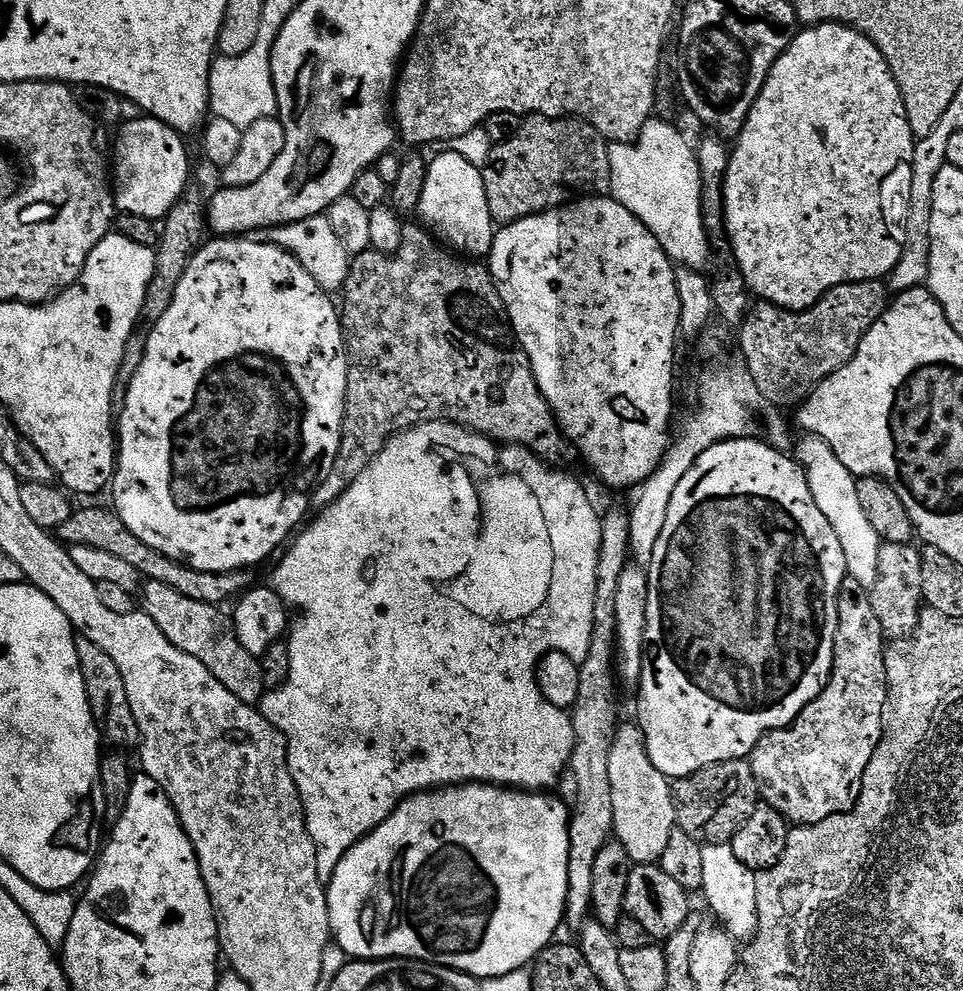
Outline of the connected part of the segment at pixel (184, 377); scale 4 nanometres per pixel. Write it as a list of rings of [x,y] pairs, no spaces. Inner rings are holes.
[[[212,238],[198,249],[186,274],[178,282],[166,314],[155,321],[150,331],[146,356],[132,382],[127,385],[124,413],[118,416],[118,459],[114,477],[117,496],[114,508],[122,522],[126,522],[128,529],[138,534],[146,546],[175,560],[183,560],[194,570],[239,572],[252,570],[255,564],[262,563],[284,539],[287,541],[305,523],[303,520],[308,512],[308,495],[312,487],[319,482],[323,472],[325,475],[326,470],[336,465],[336,459],[340,456],[344,414],[348,411],[350,357],[346,328],[337,301],[335,304],[331,299],[335,300],[293,252],[276,244],[265,244],[263,239]]]

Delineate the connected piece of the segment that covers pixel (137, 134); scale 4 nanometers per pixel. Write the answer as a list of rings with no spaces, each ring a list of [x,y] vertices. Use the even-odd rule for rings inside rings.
[[[155,118],[129,120],[119,132],[120,137],[114,140],[116,207],[124,214],[138,214],[163,221],[190,187],[194,164],[188,161],[185,137]]]

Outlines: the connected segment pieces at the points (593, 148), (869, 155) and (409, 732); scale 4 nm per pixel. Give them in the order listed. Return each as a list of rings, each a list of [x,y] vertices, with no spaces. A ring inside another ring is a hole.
[[[537,116],[525,119],[523,126],[504,144],[495,145],[492,158],[484,172],[484,184],[488,188],[488,200],[492,203],[492,219],[497,225],[507,226],[539,212],[550,212],[571,204],[585,194],[604,194],[612,186],[612,167],[609,141],[593,124],[579,118]]]
[[[814,24],[797,31],[792,44],[778,58],[778,62],[774,62],[762,86],[762,94],[758,94],[748,121],[744,123],[744,129],[735,137],[728,173],[724,176],[722,197],[724,196],[728,234],[733,239],[733,250],[738,252],[738,260],[742,264],[740,272],[751,295],[760,296],[756,298],[777,304],[791,312],[804,312],[838,286],[891,277],[894,266],[898,266],[898,262],[904,257],[905,241],[910,235],[906,221],[910,216],[912,159],[916,141],[917,137],[912,134],[912,123],[908,120],[908,111],[904,105],[904,92],[888,65],[888,59],[870,37],[849,24]]]
[[[441,419],[426,420],[413,427],[397,431],[392,439],[388,441],[388,445],[380,451],[378,458],[374,458],[374,462],[370,462],[370,466],[366,466],[366,470],[362,470],[362,474],[358,474],[358,478],[352,481],[352,485],[343,489],[340,500],[334,501],[321,514],[320,521],[313,528],[305,527],[291,541],[291,544],[293,543],[292,549],[281,558],[280,565],[277,566],[276,573],[273,574],[270,584],[280,596],[286,598],[287,603],[291,605],[295,612],[294,623],[290,628],[290,643],[288,644],[292,665],[287,680],[283,684],[273,687],[265,695],[262,704],[266,709],[268,719],[280,729],[280,733],[288,741],[288,764],[294,775],[296,775],[296,785],[300,787],[304,797],[304,814],[308,817],[308,829],[318,850],[321,876],[331,877],[332,871],[338,866],[340,860],[362,837],[368,836],[379,824],[386,822],[386,818],[390,818],[390,814],[403,800],[407,800],[408,797],[414,796],[418,792],[430,792],[437,788],[451,788],[457,784],[498,784],[505,788],[544,792],[545,790],[552,790],[552,787],[563,778],[564,772],[566,776],[569,771],[572,763],[572,751],[576,745],[572,718],[565,709],[554,706],[542,694],[538,669],[540,661],[548,652],[565,652],[571,660],[577,662],[583,662],[590,654],[592,635],[596,626],[596,597],[600,587],[598,564],[600,562],[603,523],[601,513],[596,513],[596,508],[592,505],[587,490],[574,477],[567,476],[564,472],[555,472],[552,468],[555,467],[549,466],[541,457],[529,452],[526,448],[501,446],[497,441],[481,433],[474,432],[471,428],[465,428],[462,424],[450,424],[447,420]]]

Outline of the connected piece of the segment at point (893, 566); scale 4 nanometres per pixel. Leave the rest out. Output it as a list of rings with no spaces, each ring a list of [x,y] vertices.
[[[915,543],[885,544],[880,547],[880,575],[871,589],[872,605],[882,622],[885,637],[893,641],[907,640],[916,631],[922,605],[924,604],[924,583],[922,582],[922,566],[924,557]]]

